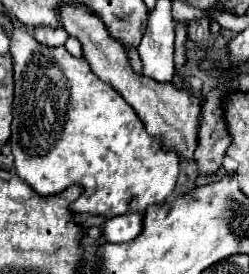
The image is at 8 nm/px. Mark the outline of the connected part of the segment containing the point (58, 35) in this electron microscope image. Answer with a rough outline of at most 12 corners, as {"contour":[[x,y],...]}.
{"contour":[[36,28],[34,38],[44,46],[64,46],[64,28]]}

